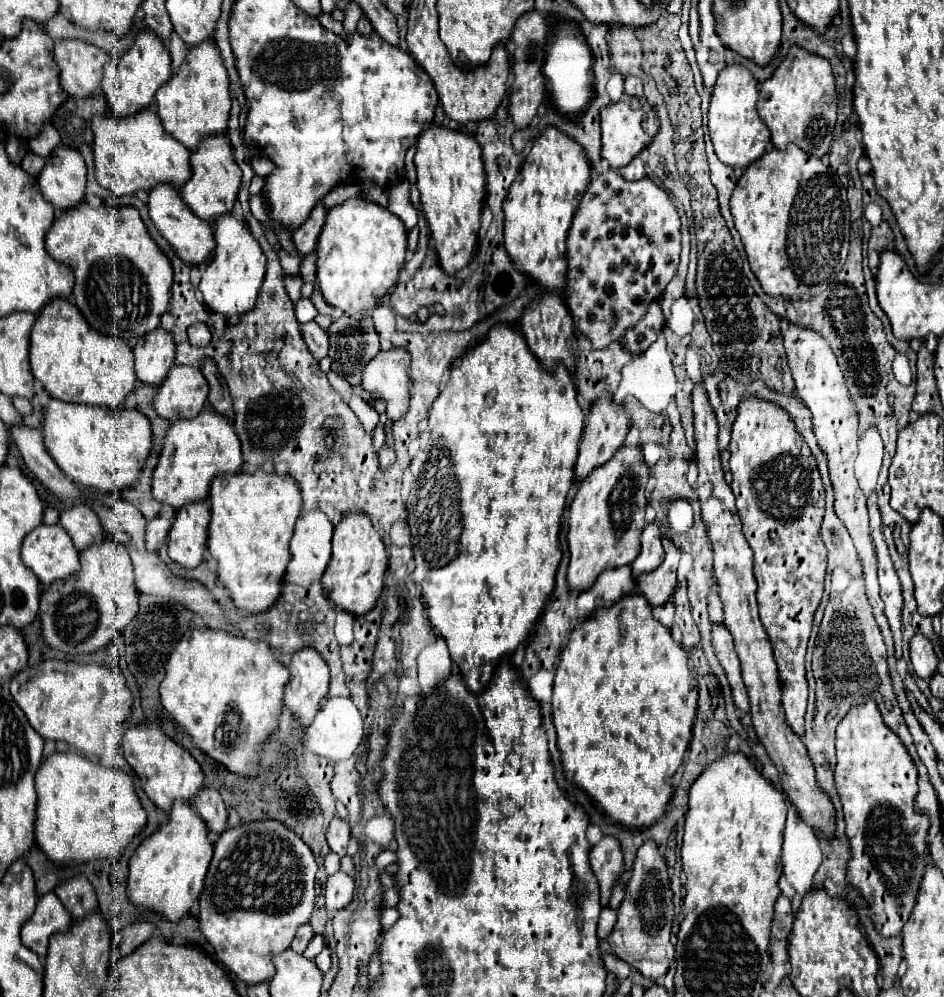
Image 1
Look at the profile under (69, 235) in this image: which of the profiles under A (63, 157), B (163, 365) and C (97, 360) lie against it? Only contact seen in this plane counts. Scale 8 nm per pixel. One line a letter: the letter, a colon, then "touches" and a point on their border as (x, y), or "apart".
A: touches (71, 206)
B: touches (145, 334)
C: touches (95, 328)

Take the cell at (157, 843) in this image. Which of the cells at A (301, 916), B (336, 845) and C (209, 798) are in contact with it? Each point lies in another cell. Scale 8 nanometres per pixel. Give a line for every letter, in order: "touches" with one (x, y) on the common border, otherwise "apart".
A: touches (206, 872)
B: apart
C: touches (200, 816)

